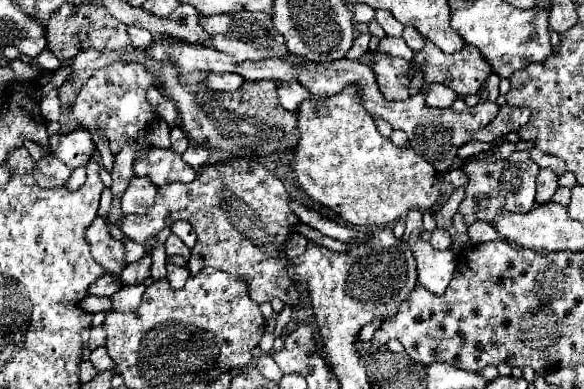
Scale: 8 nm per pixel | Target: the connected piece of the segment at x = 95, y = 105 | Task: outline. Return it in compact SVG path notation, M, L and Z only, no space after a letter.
M129 62L99 68L81 88L81 96L77 96L73 104L73 114L89 132L101 132L101 136L109 142L111 152L117 154L123 144L135 142L137 132L147 130L155 120L155 106L147 100L147 88L151 86L159 88L159 78L141 64Z

